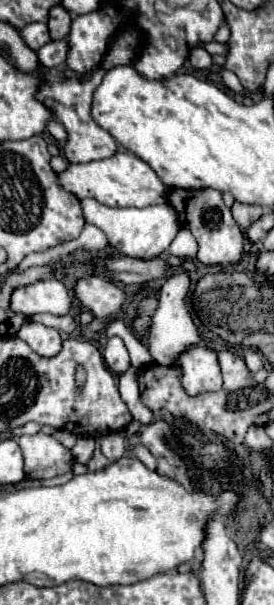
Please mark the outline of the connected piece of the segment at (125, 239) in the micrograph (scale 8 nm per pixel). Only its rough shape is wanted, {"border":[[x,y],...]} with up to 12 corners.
{"border":[[84,198],[86,222],[118,254],[150,260],[180,230],[166,202],[110,208]]}

